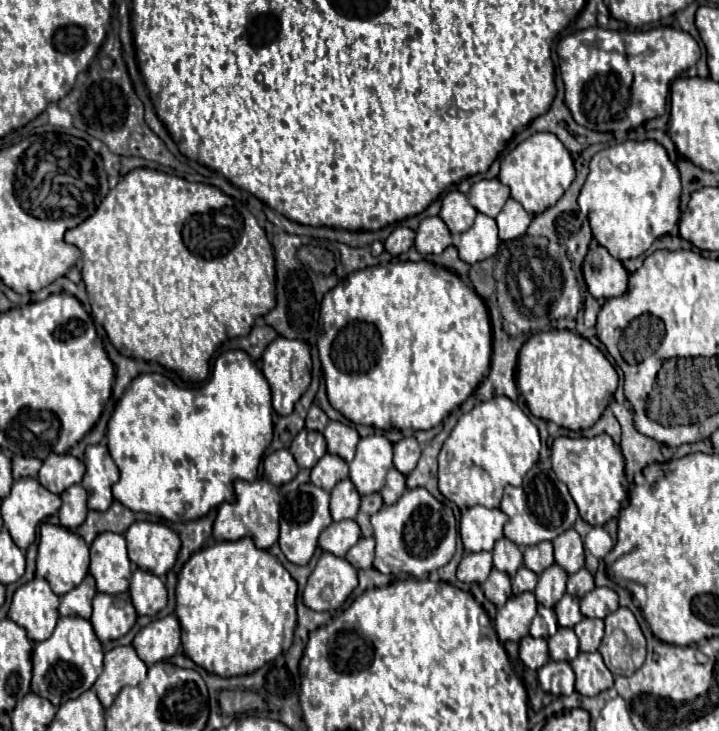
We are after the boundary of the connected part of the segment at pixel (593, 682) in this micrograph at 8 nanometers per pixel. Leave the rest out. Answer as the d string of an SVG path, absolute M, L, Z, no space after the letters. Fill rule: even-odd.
M598 651L594 653L578 653L574 661L570 661L576 675L576 691L586 697L594 697L600 691L606 691L614 685L614 677L602 661Z

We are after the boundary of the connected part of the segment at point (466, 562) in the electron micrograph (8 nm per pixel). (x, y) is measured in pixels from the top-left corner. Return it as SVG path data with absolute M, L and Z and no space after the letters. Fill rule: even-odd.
M488 551L480 553L464 553L458 565L458 579L462 583L484 583L492 569L492 555Z

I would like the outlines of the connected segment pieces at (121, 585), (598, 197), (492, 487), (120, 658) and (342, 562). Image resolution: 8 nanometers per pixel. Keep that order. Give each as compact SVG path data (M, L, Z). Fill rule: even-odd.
M100 533L94 543L90 545L90 575L96 579L96 589L100 593L124 593L128 591L130 583L130 559L128 559L128 549L126 549L126 539L124 535L118 533Z
M626 141L602 149L592 157L578 205L588 205L594 239L606 247L612 257L626 261L642 255L658 237L678 233L680 193L680 173L660 143Z
M504 395L494 397L462 415L446 439L438 457L438 489L460 509L474 505L496 509L506 485L520 487L524 475L538 461L538 451L536 425L512 399Z
M114 647L104 655L104 671L94 683L100 703L108 709L124 685L138 685L146 675L146 663L136 655L134 647Z
M322 553L316 569L308 577L308 585L302 593L302 599L304 605L310 607L312 611L336 611L338 607L342 607L342 603L356 585L358 585L356 569L346 559L336 557L332 553ZM326 585L330 585L334 591L332 601L322 601L320 597Z

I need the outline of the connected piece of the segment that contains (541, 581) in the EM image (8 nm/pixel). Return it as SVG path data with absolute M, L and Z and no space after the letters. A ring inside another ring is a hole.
M556 563L552 567L548 567L540 577L538 577L538 585L536 585L536 601L544 607L554 607L560 597L566 593L566 579L568 575L564 573L562 567L558 567Z

